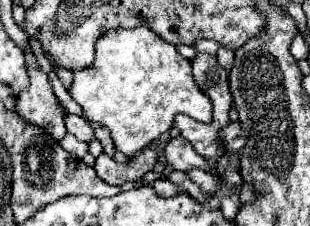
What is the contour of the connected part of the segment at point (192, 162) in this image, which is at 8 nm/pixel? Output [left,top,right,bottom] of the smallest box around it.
[164,136,216,174]

